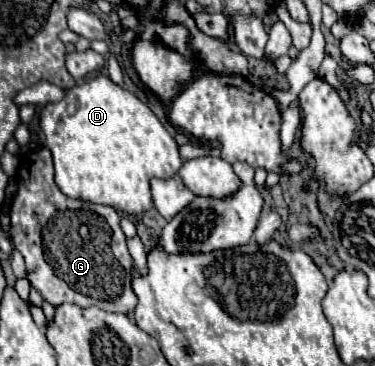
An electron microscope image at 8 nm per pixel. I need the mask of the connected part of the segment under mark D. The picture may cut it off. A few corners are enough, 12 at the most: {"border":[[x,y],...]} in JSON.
{"border":[[98,73],[40,115],[56,185],[138,217],[176,139]]}

